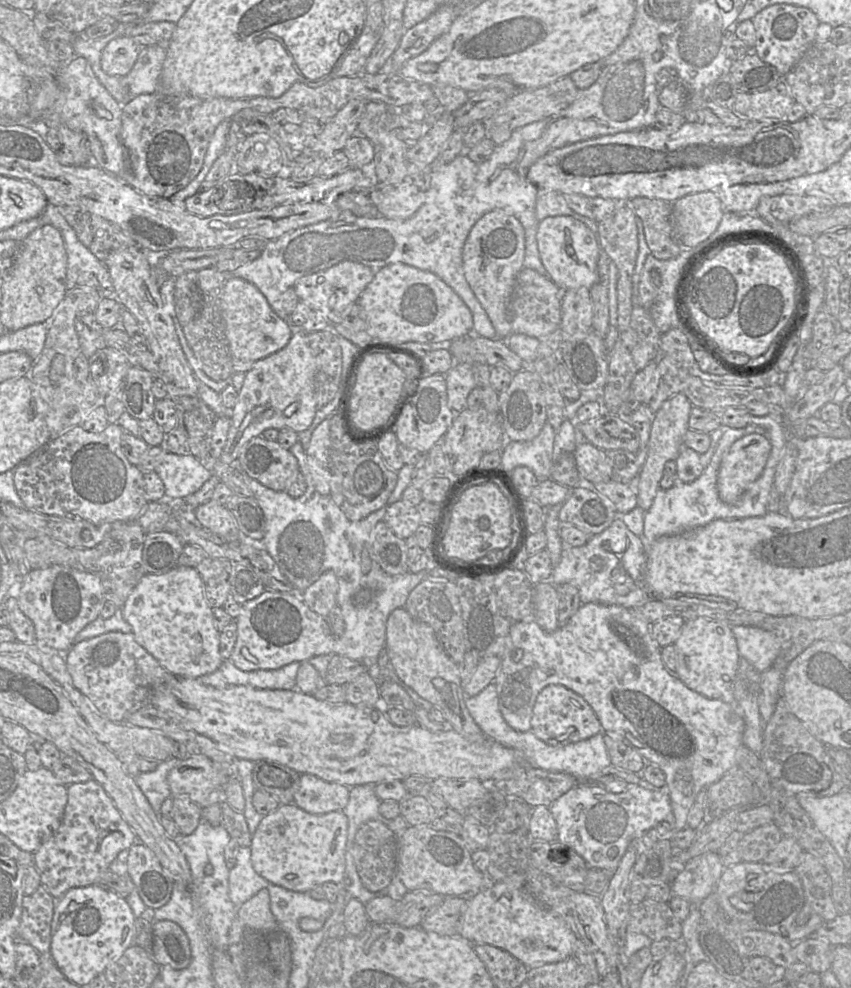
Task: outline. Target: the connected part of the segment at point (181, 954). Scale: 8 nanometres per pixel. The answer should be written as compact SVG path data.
M163 920L152 923L153 945L152 958L160 966L170 966L182 970L191 963L189 939L176 923Z

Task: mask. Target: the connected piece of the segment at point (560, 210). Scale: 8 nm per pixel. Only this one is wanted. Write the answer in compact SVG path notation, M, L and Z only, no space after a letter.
M538 190L535 213L538 221L541 221L546 217L570 216L585 224L597 235L598 223L593 219L582 216L570 209L564 199L563 194L559 192Z

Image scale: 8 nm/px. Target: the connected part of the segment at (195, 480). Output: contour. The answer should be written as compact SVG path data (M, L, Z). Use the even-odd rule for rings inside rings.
M166 453L163 461L155 468L165 487L168 499L184 498L198 491L213 473L191 454Z

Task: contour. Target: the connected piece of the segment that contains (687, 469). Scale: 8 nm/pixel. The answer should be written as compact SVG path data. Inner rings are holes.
M720 426L718 429L710 433L711 445L705 453L699 453L685 445L682 445L679 455L675 459L677 466L678 480L690 483L696 480L708 466L713 454L716 451L719 440L721 439L725 427Z

